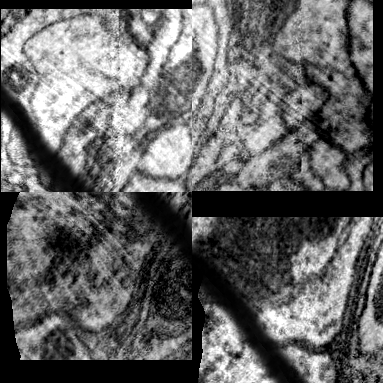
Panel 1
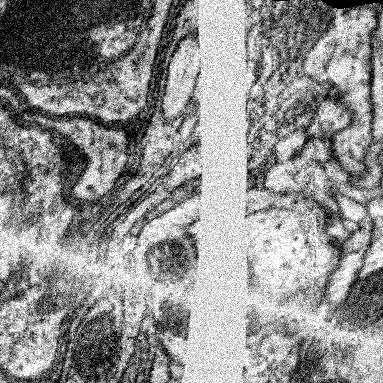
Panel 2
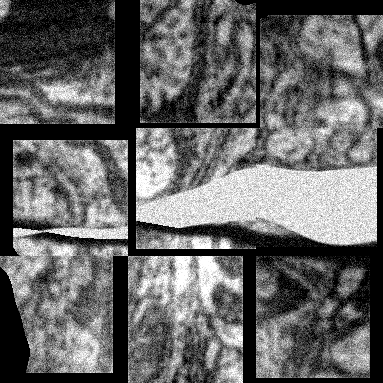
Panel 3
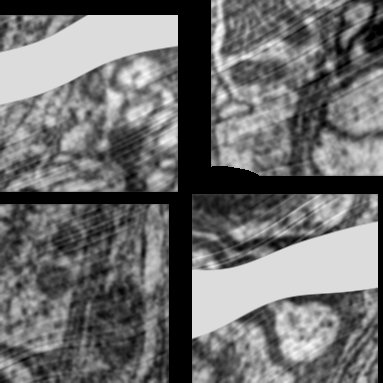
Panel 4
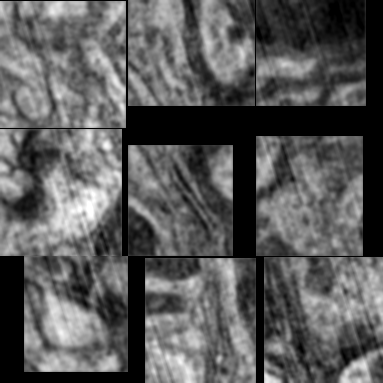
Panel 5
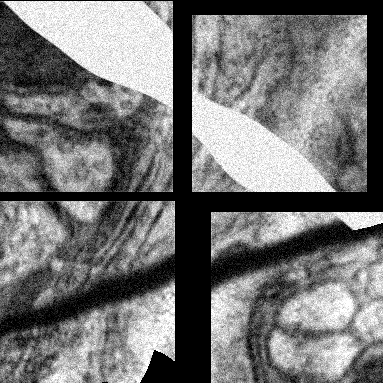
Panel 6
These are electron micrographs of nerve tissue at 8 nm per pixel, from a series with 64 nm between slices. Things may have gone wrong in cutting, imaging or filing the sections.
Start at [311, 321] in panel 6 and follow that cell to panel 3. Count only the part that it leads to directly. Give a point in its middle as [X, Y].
[365, 352]

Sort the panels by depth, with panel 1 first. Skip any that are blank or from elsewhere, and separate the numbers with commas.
1, 2, 3, 4, 5, 6

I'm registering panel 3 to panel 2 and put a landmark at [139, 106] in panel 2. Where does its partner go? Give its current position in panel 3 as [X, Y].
[182, 75]

